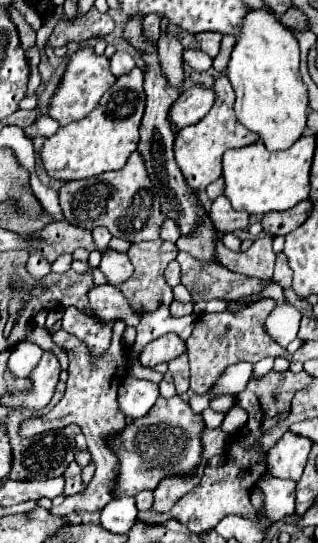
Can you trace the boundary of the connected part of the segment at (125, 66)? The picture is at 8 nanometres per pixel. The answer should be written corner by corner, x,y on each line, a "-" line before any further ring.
120,50
110,58
110,62
112,62
112,74
114,76
124,76
136,66
134,58
130,54
126,54
126,52
120,52

